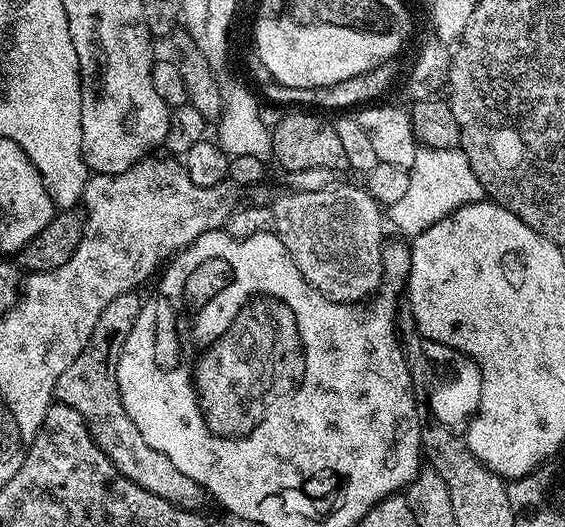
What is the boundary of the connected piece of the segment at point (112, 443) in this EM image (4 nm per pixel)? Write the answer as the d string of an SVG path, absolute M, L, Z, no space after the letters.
M124 293L119 295L119 299L107 303L107 311L103 311L87 347L83 347L79 359L75 359L75 363L63 371L55 397L60 404L75 407L75 411L83 415L90 437L108 455L113 466L124 477L131 479L131 483L167 499L172 505L201 511L204 510L205 499L207 501L206 489L195 479L187 479L187 475L183 475L183 471L179 471L179 467L175 467L175 463L171 463L163 451L155 451L155 447L151 447L151 443L139 435L139 427L135 427L131 415L127 415L119 395L119 355L123 351L123 343L127 343L127 335L131 335L131 327L135 327L135 319L143 304L139 293Z

